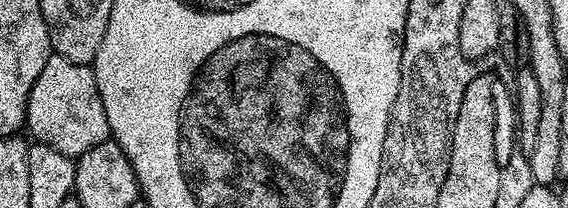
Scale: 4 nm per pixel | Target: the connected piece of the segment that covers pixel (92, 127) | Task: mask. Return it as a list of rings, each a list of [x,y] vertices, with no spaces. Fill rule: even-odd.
[[[51,54],[48,62],[44,62],[44,70],[40,70],[40,78],[32,86],[26,99],[25,131],[34,135],[33,139],[40,144],[52,146],[52,150],[60,150],[60,154],[71,158],[83,156],[92,146],[100,146],[100,142],[108,139],[104,102],[100,102],[100,90],[96,86],[93,67],[89,64],[68,62],[68,58]]]

